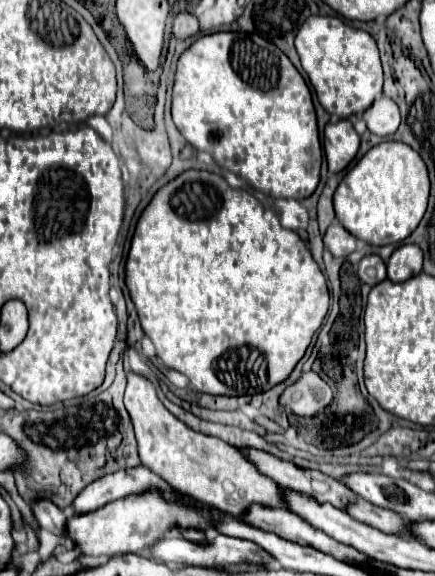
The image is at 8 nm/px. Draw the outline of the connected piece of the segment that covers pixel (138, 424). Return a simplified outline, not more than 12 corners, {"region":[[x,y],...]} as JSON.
{"region":[[127,373],[141,463],[231,515],[285,507],[237,447],[201,435]]}

